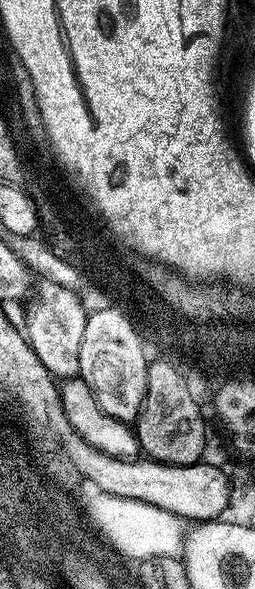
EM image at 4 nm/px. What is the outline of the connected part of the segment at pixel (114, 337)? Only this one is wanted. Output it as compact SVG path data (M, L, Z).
M105 306L98 307L97 312L94 310L88 312L88 321L86 322L86 330L82 330L82 343L79 348L79 377L83 379L88 386L92 388L92 393L95 394L95 400L101 406L102 410L106 411L106 414L110 414L111 417L118 418L124 423L133 423L132 414L136 412L136 408L140 408L138 402L142 398L142 392L144 392L144 362L142 362L142 356L138 356L138 342L140 340L139 334L128 326L128 322L124 319L123 315L118 310L108 310Z

